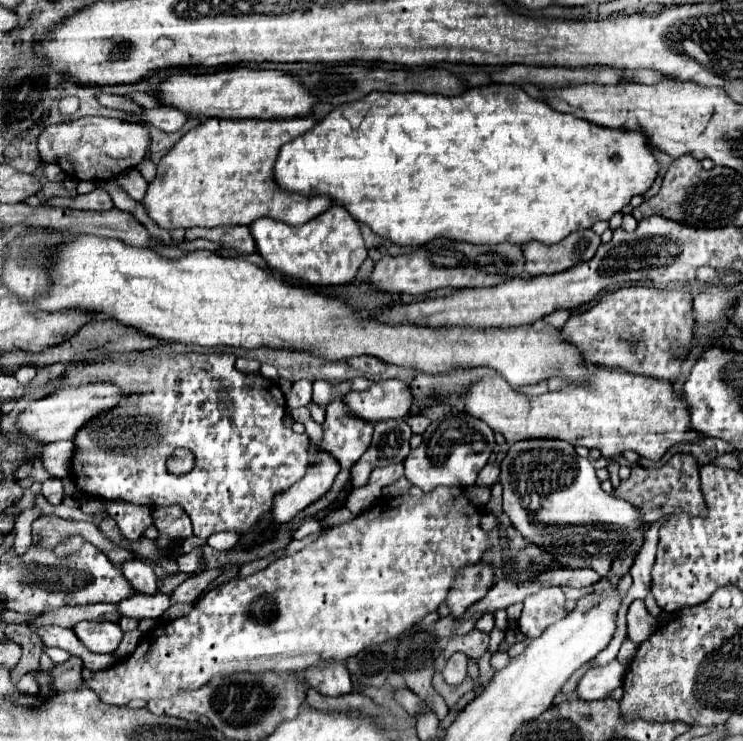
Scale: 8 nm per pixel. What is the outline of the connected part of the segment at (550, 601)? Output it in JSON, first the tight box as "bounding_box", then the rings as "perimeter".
{"bounding_box":[517,587,567,639],"perimeter":[[[547,587],[525,599],[523,613],[517,625],[527,639],[535,639],[549,625],[553,625],[563,617],[567,617],[567,609],[561,587]]]}

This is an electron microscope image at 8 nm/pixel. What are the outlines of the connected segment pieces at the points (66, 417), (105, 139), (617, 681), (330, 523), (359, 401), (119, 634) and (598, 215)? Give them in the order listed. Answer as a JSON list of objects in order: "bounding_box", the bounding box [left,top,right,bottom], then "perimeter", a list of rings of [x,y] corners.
[{"bounding_box":[17,383,125,445],"perimeter":[[[95,383],[95,385],[85,385],[85,387],[71,387],[71,389],[61,389],[49,397],[33,401],[19,417],[17,417],[17,431],[39,445],[53,443],[59,439],[73,439],[77,429],[81,429],[91,417],[99,415],[101,411],[107,411],[119,403],[119,399],[125,399],[125,395],[119,395],[119,387],[109,385],[109,383]]]},{"bounding_box":[39,117,151,181],"perimeter":[[[83,117],[77,121],[51,125],[39,137],[39,151],[45,163],[57,163],[61,169],[79,181],[107,181],[143,161],[151,145],[149,129],[141,123],[105,117]]]},{"bounding_box":[575,659,625,701],"perimeter":[[[615,659],[605,667],[591,667],[577,683],[575,693],[585,701],[605,699],[607,693],[623,685],[625,667]]]},{"bounding_box":[323,507,355,527],"perimeter":[[[346,507],[331,510],[323,520],[323,527],[333,527],[349,522],[355,517]]]},{"bounding_box":[345,379,415,423],"perimeter":[[[399,379],[373,383],[365,391],[351,391],[345,395],[345,403],[353,415],[371,423],[385,419],[403,419],[409,417],[415,409],[411,387]]]},{"bounding_box":[73,621,123,653],"perimeter":[[[81,621],[73,630],[79,639],[87,639],[87,647],[93,653],[113,653],[123,639],[123,631],[111,621]]]},{"bounding_box":[275,83,659,247],"perimeter":[[[497,83],[467,89],[459,97],[373,91],[359,101],[337,107],[325,119],[321,119],[321,123],[317,123],[311,131],[283,145],[279,151],[277,163],[275,163],[275,179],[283,189],[303,193],[303,195],[329,195],[341,207],[345,207],[357,221],[369,225],[377,235],[391,239],[397,245],[411,245],[411,247],[421,247],[435,237],[461,239],[467,243],[511,241],[511,243],[523,245],[529,241],[541,241],[545,245],[555,245],[573,231],[589,229],[597,221],[609,221],[625,205],[629,205],[631,197],[643,195],[645,191],[649,191],[657,173],[659,173],[659,163],[651,151],[647,135],[639,131],[607,129],[607,127],[601,127],[589,121],[581,121],[573,115],[553,111],[547,103],[529,97],[521,87],[497,85]]]}]

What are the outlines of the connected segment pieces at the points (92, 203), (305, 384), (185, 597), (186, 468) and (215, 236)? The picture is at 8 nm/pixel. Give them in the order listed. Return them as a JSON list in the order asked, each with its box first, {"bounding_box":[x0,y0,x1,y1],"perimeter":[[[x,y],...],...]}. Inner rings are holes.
[{"bounding_box":[47,187,113,211],"perimeter":[[[97,187],[95,191],[91,191],[87,195],[77,195],[75,199],[53,197],[47,204],[69,209],[89,209],[89,211],[105,211],[105,209],[111,209],[113,207],[111,195],[105,189],[101,189],[101,187]]]},{"bounding_box":[287,379,311,409],"perimeter":[[[299,379],[291,385],[291,391],[287,393],[287,407],[297,409],[311,403],[311,381]]]},{"bounding_box":[173,567,223,603],"perimeter":[[[213,567],[201,571],[199,575],[191,575],[173,591],[173,603],[195,603],[221,573],[223,573],[221,567]]]},{"bounding_box":[167,449,193,475],"perimeter":[[[179,449],[177,453],[173,453],[171,459],[167,461],[167,469],[173,475],[185,475],[191,471],[191,467],[193,467],[193,455],[191,451],[185,451],[185,449]]]},{"bounding_box":[187,225,255,255],"perimeter":[[[235,225],[235,227],[213,227],[213,229],[189,229],[187,239],[211,239],[223,247],[235,249],[241,255],[251,255],[255,251],[255,239],[245,225]]]}]

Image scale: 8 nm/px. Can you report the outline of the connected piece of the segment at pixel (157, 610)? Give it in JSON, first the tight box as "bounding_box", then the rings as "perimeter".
{"bounding_box":[119,593,171,619],"perimeter":[[[137,593],[137,595],[121,601],[119,607],[121,607],[121,615],[125,615],[125,617],[159,619],[171,607],[171,597],[165,593],[155,593],[155,595]]]}

